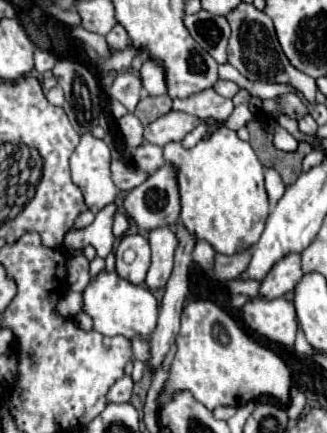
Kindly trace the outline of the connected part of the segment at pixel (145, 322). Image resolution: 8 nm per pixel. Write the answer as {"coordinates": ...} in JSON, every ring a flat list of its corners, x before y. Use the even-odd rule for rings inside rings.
{"coordinates":[[101,271,95,281,91,281,83,291,83,311,93,319,93,329,101,335,123,335,127,339,143,337,143,341,151,343,157,319,159,319,159,303,153,293,141,285,131,285,121,279,115,271]]}

